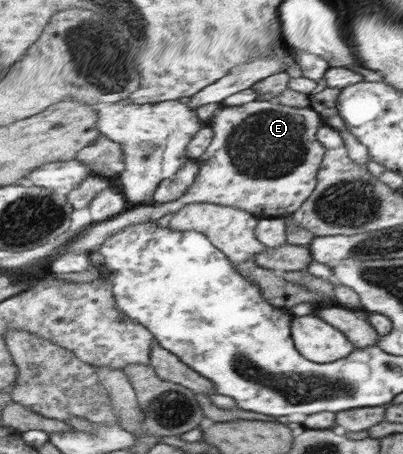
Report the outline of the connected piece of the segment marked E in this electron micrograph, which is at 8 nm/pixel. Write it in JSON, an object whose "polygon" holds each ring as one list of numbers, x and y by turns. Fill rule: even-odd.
{"polygon":[[255,99,240,106,223,106,214,115,208,125,214,130,214,139,210,147,199,157,200,173,196,177,195,185,192,185,188,192,184,193,180,199,170,201,170,203,152,203,143,205,133,205,120,215,114,215,114,219,95,222,90,229,83,231,72,244,65,246,63,251,48,261,49,264,59,259,66,253,90,254,98,252,110,237,122,233,132,225,141,225,148,221,162,219,168,213,177,213,182,207,192,203,218,203,218,205,230,205,238,207,244,211,250,211,260,218,278,218,291,215,300,204,312,193,316,185,316,174,320,167,322,156,326,155,326,150,320,141,315,137,318,125,318,113,308,108,291,108,278,103,277,101,266,101]]}

